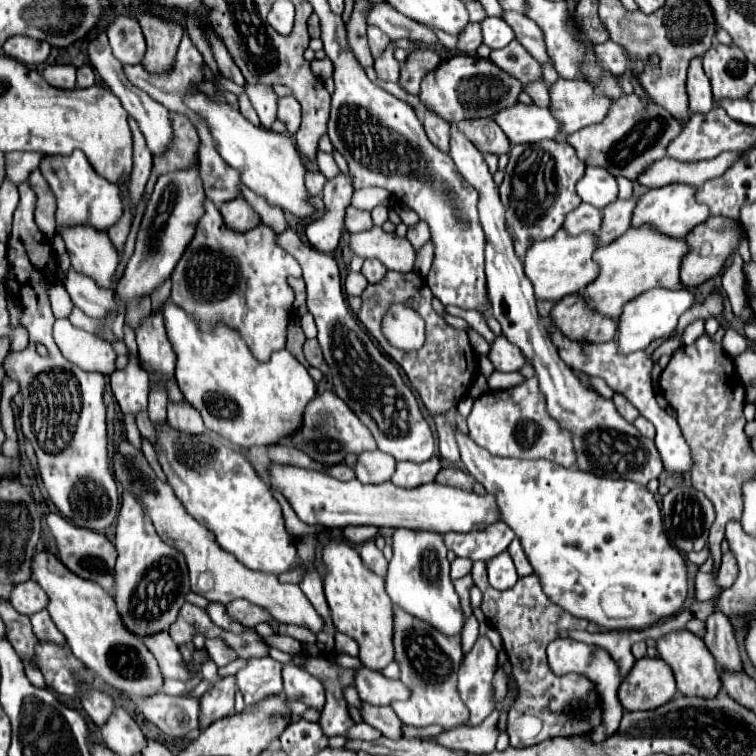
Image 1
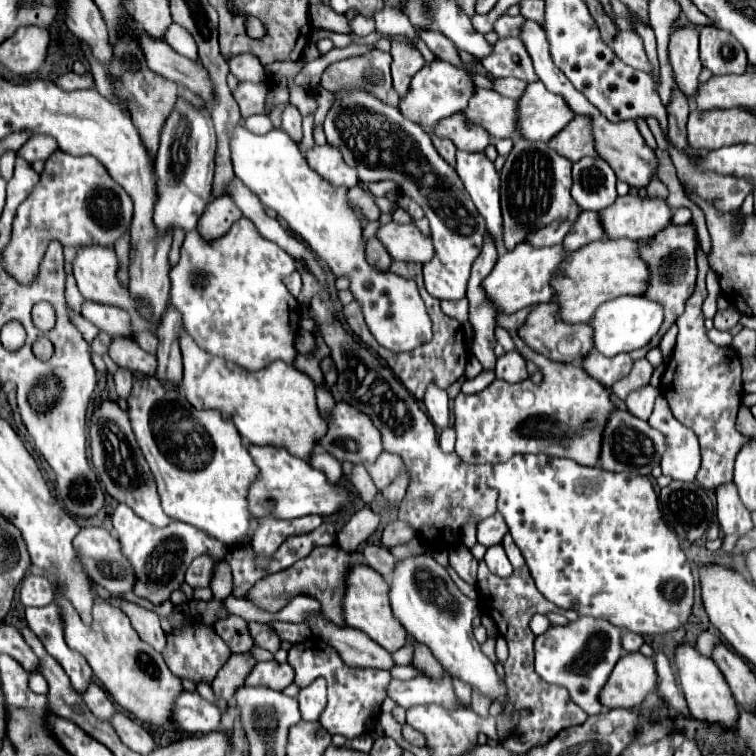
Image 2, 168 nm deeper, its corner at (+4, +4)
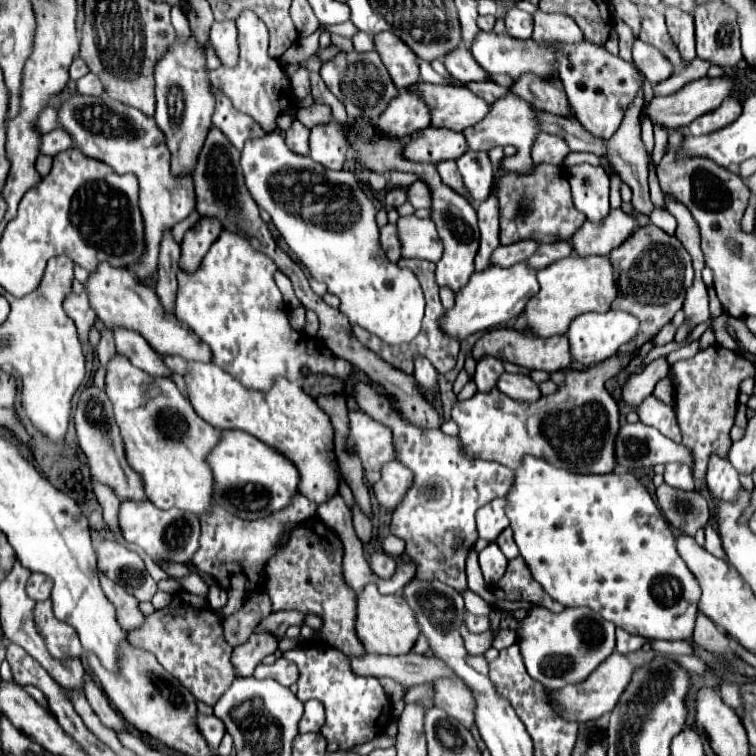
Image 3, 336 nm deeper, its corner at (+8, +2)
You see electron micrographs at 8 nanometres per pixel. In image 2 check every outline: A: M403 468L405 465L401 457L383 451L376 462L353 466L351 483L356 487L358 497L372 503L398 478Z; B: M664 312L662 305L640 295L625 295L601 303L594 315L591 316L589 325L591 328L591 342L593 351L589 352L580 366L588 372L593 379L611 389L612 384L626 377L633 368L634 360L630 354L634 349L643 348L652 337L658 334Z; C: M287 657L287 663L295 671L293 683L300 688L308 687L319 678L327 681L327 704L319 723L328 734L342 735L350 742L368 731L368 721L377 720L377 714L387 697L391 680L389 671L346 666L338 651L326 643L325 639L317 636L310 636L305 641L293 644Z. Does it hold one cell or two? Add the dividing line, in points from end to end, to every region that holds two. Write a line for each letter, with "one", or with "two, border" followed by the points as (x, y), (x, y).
A: two, border (365, 464), (365, 469), (380, 492)
B: two, border (593, 351), (605, 356), (613, 356), (622, 352), (628, 354)
C: one

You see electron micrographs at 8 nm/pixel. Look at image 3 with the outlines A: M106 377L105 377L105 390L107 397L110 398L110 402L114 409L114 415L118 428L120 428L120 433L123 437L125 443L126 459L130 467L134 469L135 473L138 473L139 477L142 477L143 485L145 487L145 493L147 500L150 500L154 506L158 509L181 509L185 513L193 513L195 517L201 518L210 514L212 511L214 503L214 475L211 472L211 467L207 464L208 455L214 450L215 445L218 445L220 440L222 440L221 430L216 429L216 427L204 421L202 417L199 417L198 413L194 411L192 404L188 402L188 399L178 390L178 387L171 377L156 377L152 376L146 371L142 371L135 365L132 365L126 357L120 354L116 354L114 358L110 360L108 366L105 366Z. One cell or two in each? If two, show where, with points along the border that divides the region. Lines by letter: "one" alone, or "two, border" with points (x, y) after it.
A: one

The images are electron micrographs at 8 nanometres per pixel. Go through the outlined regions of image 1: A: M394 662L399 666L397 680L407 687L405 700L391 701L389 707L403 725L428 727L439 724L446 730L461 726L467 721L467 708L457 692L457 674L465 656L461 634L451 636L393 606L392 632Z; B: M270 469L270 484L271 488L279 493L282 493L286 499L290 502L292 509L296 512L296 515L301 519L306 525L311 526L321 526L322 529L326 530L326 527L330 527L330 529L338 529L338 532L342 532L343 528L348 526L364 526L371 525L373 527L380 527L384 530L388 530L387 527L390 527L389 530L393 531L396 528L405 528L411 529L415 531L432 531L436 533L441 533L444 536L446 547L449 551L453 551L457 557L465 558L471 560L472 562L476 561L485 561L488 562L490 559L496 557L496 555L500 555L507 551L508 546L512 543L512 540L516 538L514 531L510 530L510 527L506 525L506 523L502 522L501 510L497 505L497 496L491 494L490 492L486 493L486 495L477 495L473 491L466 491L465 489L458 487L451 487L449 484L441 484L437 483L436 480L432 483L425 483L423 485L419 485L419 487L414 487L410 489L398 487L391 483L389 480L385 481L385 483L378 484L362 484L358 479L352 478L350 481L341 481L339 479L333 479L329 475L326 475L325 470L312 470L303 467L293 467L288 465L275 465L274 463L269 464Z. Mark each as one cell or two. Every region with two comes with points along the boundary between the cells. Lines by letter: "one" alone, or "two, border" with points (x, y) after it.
A: one
B: two, border (501, 522), (499, 521), (486, 529), (480, 529), (472, 533), (450, 531), (443, 534)

